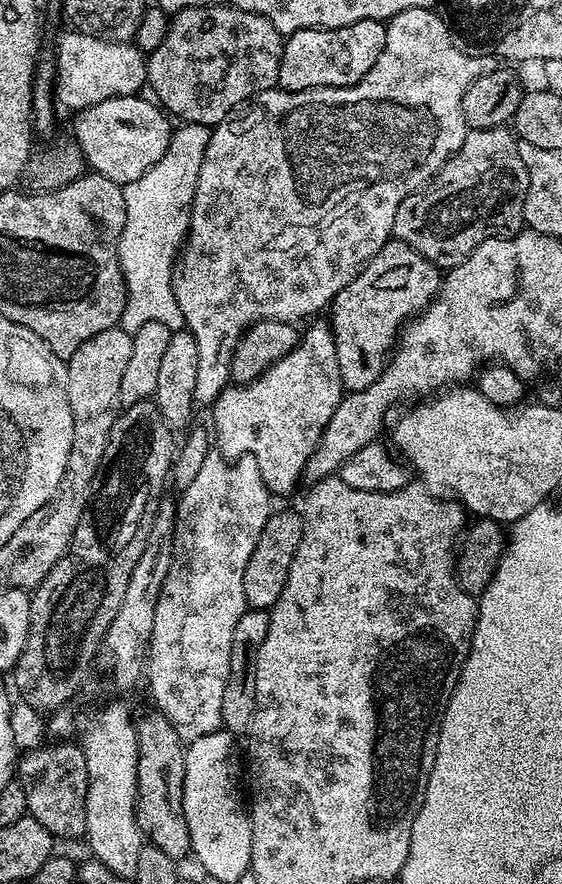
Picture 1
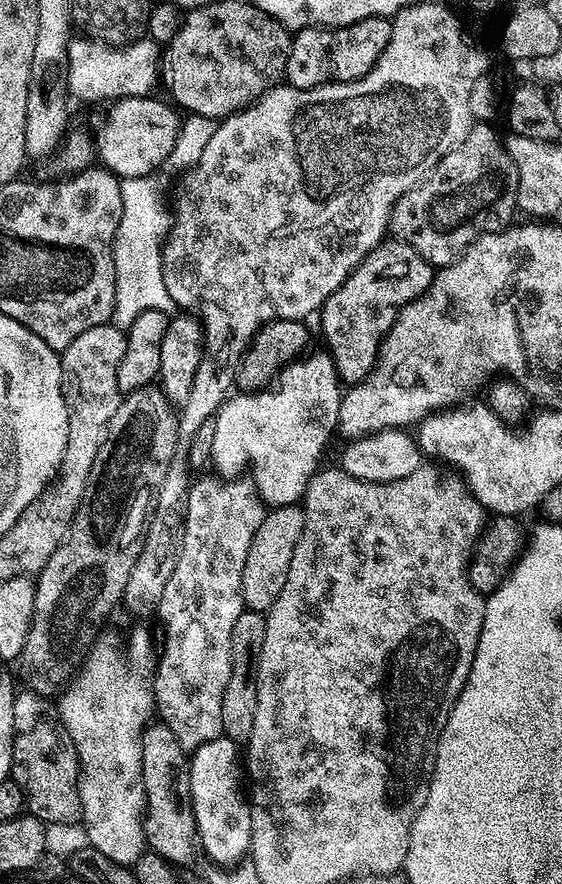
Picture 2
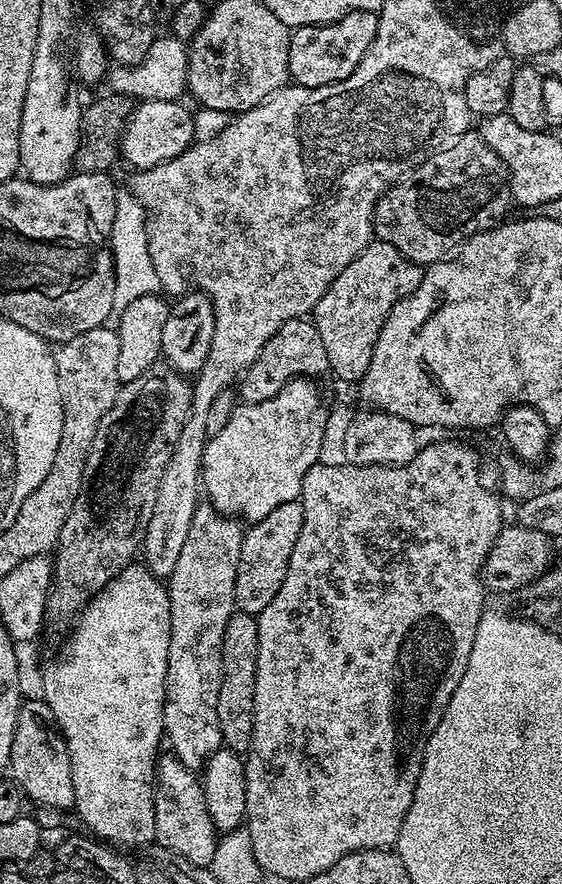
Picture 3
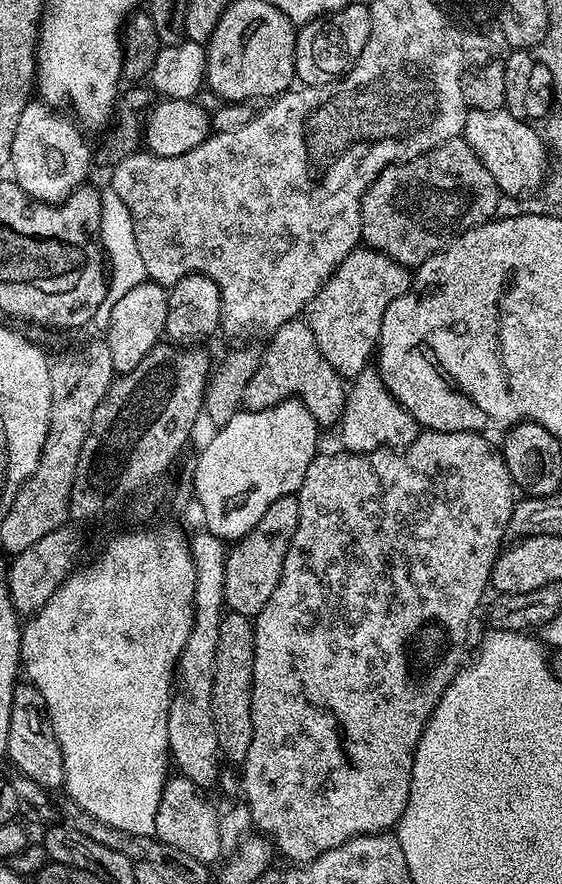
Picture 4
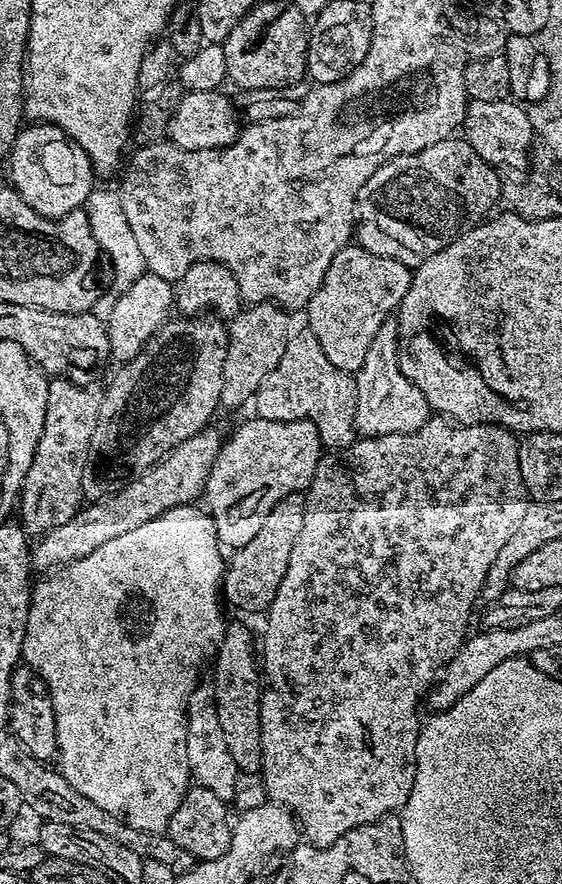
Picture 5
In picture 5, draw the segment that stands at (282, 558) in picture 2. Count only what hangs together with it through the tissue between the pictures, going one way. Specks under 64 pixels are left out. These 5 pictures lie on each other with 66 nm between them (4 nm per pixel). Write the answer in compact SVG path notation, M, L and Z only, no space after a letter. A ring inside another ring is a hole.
M296 494L287 496L269 510L254 538L227 557L222 596L229 609L232 607L240 612L260 613L267 609L282 582L282 574L286 572L286 562L294 546L294 538L298 538L298 530L302 528L303 517L303 499Z

